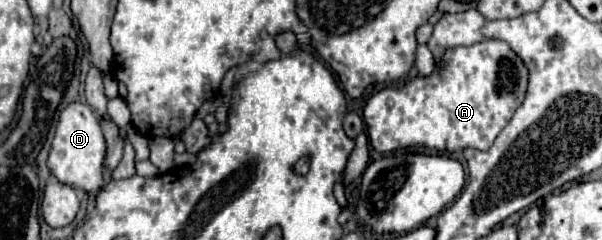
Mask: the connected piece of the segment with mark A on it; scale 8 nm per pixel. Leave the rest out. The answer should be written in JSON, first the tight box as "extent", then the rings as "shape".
{"extent":[365,40,527,152],"shape":[[[485,40],[473,46],[461,46],[447,50],[445,68],[437,70],[427,78],[413,78],[401,86],[385,88],[373,94],[365,104],[365,124],[369,142],[377,152],[393,152],[409,146],[429,146],[435,150],[463,150],[467,146],[487,150],[503,126],[511,120],[513,112],[525,98],[527,68],[521,58],[501,40]]]}

